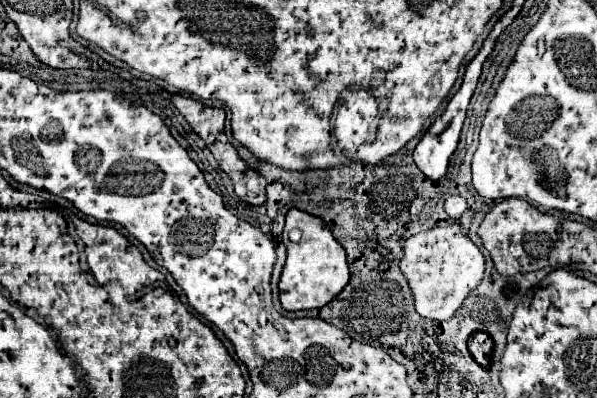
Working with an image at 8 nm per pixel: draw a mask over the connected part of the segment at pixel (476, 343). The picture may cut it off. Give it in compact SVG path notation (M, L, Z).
M478 331L478 333L472 333L470 339L468 339L468 349L472 353L472 357L476 359L478 365L482 367L490 367L492 363L492 351L494 351L494 341L488 333L484 331Z

